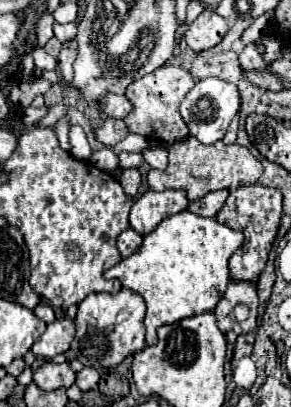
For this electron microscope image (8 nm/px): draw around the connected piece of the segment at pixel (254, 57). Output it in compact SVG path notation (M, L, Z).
M248 44L248 46L244 48L244 52L240 54L240 66L242 66L244 70L272 70L272 66L264 62L264 58L262 58L262 54L258 52L256 44Z

